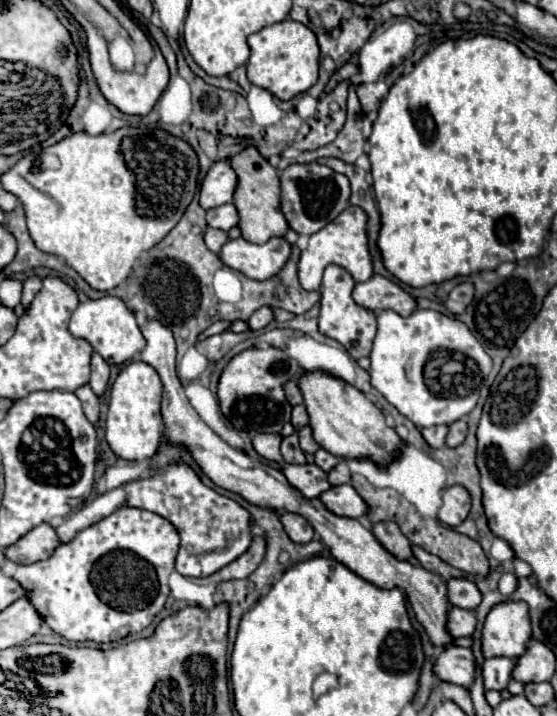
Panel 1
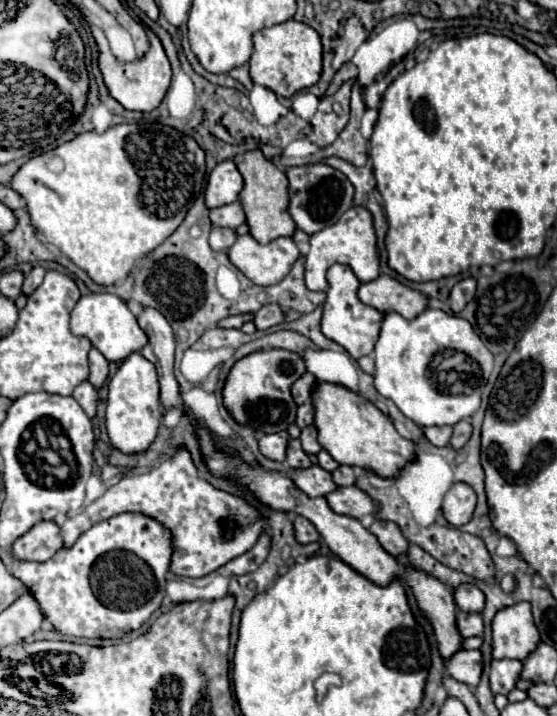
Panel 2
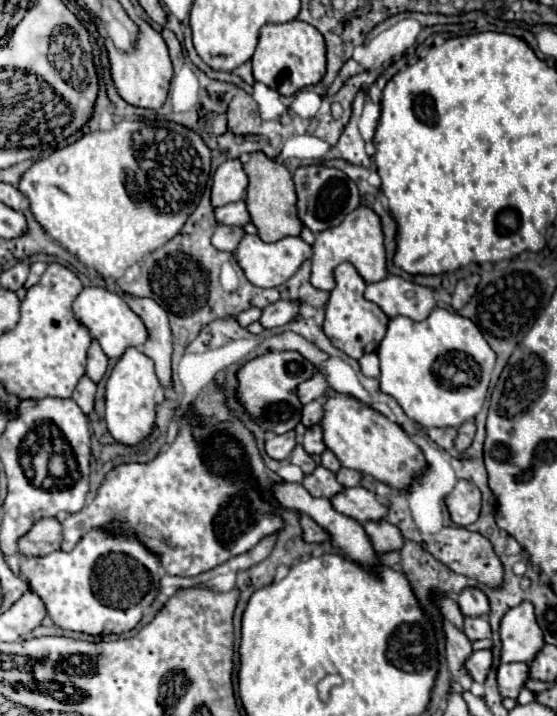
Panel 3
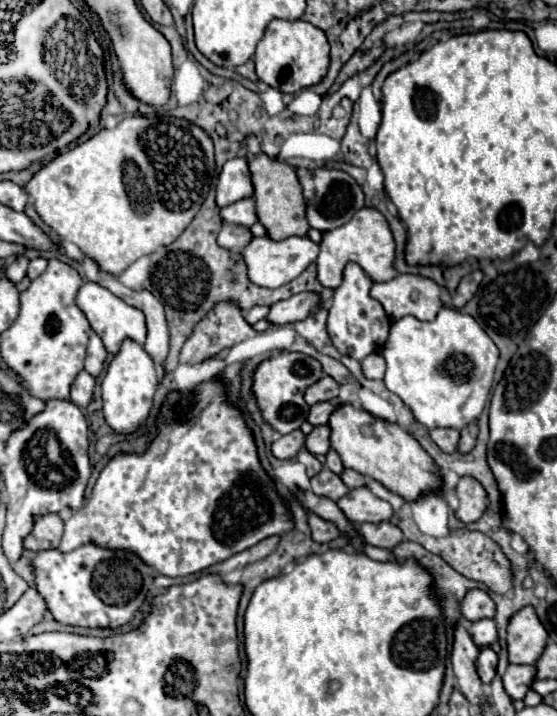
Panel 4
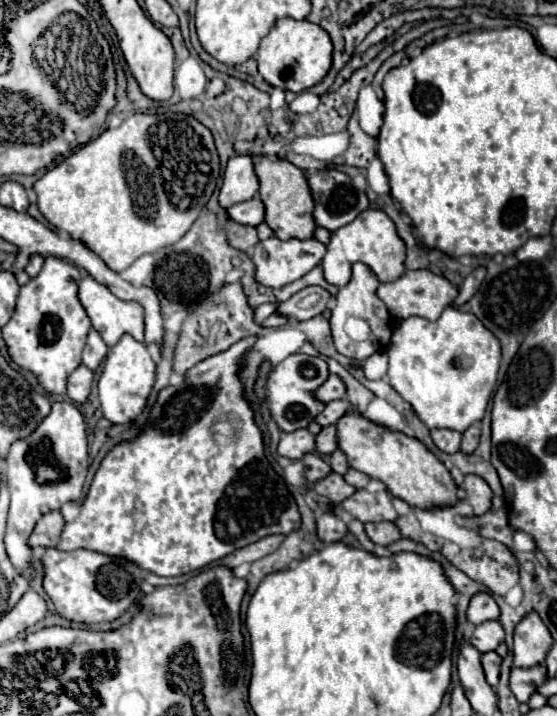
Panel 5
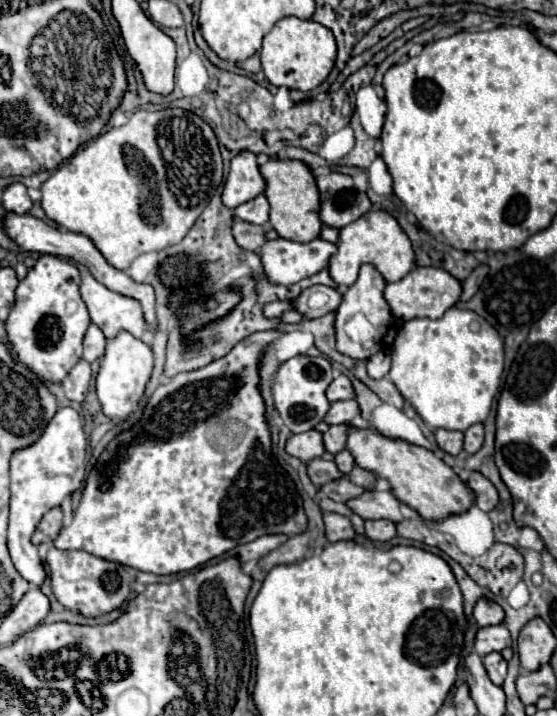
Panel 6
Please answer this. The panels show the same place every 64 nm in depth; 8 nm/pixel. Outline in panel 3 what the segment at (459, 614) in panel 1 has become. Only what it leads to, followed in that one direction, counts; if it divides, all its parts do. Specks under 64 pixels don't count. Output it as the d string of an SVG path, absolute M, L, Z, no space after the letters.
M478 616L478 618L466 618L464 620L464 632L470 640L482 640L482 638L490 638L492 630L488 624L486 616Z

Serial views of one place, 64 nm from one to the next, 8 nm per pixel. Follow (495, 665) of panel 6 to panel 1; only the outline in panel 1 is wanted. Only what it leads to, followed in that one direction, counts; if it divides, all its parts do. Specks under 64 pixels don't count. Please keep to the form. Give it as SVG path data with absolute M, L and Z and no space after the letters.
M460 646L446 648L436 660L434 674L440 680L470 688L474 682L474 674L476 674L474 652L470 648L460 648Z

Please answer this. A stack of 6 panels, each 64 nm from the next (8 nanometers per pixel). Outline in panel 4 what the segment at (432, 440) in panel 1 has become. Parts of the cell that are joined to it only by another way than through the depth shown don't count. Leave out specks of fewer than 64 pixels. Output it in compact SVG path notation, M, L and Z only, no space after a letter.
M432 428L430 430L430 438L438 444L438 448L442 452L454 452L458 448L460 432L452 430L452 428Z

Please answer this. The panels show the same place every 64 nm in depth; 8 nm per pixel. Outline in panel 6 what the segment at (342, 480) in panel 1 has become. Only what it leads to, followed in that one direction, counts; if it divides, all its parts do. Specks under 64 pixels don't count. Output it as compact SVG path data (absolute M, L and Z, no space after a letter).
M354 468L350 474L348 474L348 478L354 482L354 484L372 484L378 476L376 476L376 472L372 472L372 470L364 470L364 468Z

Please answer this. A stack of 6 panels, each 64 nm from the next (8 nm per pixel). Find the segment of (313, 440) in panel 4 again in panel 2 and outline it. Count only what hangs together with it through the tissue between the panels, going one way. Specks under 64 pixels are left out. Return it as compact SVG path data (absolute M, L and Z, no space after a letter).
M308 426L302 430L300 434L300 440L302 440L302 448L306 454L318 454L322 450L322 446L318 444L318 430L316 426Z

